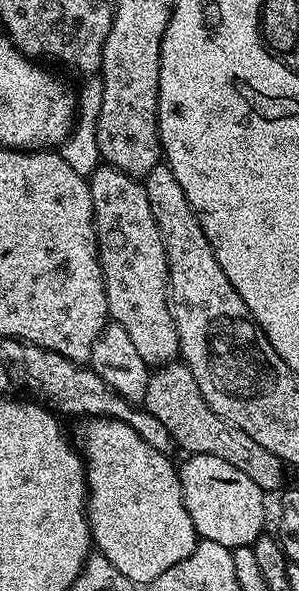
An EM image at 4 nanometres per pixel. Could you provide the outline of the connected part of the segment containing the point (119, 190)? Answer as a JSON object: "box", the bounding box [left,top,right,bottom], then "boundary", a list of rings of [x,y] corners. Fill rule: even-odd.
{"box":[89,164,180,367],"boundary":[[[100,164],[89,176],[89,181],[99,245],[99,263],[105,280],[107,313],[110,321],[121,324],[125,332],[129,332],[129,340],[133,340],[137,353],[140,354],[141,360],[147,362],[148,367],[165,366],[180,357],[179,337],[177,324],[171,315],[165,244],[161,240],[161,232],[155,219],[155,207],[149,204],[146,185],[132,174],[126,174],[106,164]]]}

